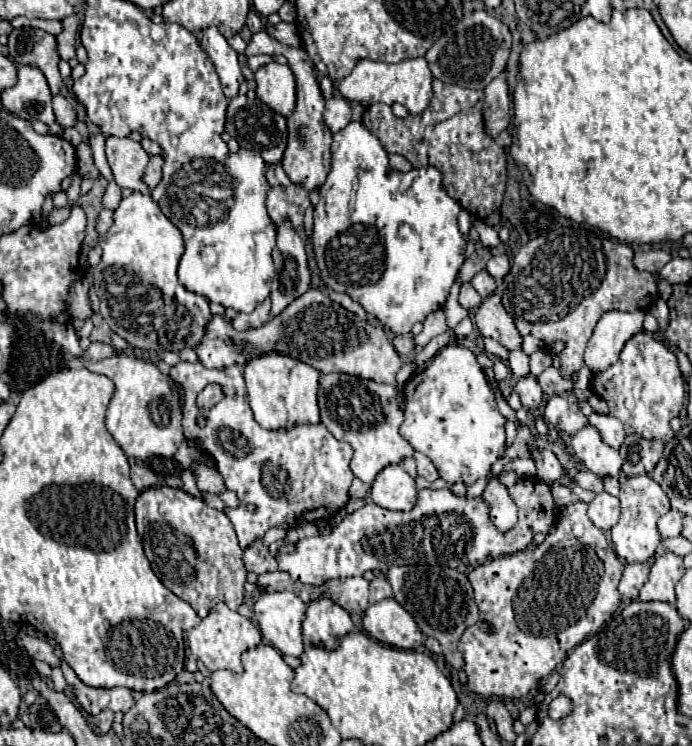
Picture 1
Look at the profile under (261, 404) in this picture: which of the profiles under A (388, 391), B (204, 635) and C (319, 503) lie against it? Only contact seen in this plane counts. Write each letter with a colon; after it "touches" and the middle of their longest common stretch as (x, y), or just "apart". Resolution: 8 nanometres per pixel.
A: touches (317, 398)
B: apart
C: touches (255, 418)

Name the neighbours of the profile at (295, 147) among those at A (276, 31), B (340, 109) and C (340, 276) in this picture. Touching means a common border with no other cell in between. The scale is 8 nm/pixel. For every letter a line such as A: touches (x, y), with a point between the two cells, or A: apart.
A: touches (279, 41)
B: touches (324, 121)
C: touches (330, 163)

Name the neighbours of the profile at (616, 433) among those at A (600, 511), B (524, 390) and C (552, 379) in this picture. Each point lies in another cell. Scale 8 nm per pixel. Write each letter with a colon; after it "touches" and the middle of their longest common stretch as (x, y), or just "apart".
A: apart
B: apart
C: apart

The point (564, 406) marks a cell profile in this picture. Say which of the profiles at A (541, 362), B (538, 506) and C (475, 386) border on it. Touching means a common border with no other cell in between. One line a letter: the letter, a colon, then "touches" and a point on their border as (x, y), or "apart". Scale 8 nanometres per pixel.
A: apart
B: apart
C: apart

